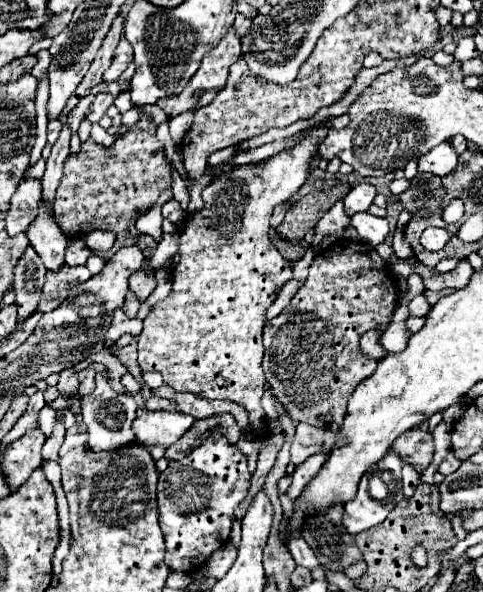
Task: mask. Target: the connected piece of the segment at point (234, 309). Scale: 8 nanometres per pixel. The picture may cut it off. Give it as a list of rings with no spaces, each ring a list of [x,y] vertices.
[[[320,123],[316,127],[310,127],[306,131],[300,133],[302,139],[296,141],[296,145],[292,149],[284,149],[280,151],[278,155],[272,155],[268,159],[264,159],[262,163],[256,163],[256,165],[244,165],[242,173],[244,175],[218,175],[214,177],[202,191],[202,201],[204,201],[204,207],[200,211],[194,211],[188,215],[188,219],[184,221],[184,227],[180,229],[180,241],[178,241],[178,265],[172,269],[172,291],[170,295],[156,303],[152,307],[152,311],[146,315],[144,319],[144,329],[138,337],[138,363],[142,367],[142,371],[158,371],[162,373],[164,377],[164,383],[168,387],[172,387],[174,391],[190,391],[190,393],[196,393],[200,397],[206,397],[206,399],[230,399],[230,401],[236,401],[240,405],[246,407],[248,411],[248,419],[250,419],[250,425],[252,425],[252,431],[254,433],[260,433],[264,427],[266,427],[266,419],[264,419],[264,409],[260,405],[260,397],[264,393],[264,385],[266,385],[266,379],[264,379],[264,371],[262,371],[262,355],[264,355],[264,347],[262,347],[262,327],[264,327],[264,313],[266,309],[272,305],[272,301],[276,299],[274,291],[280,289],[288,279],[292,279],[292,267],[290,267],[290,261],[286,261],[278,249],[272,245],[270,237],[268,237],[268,231],[270,231],[270,215],[274,211],[276,205],[288,201],[308,179],[308,173],[310,173],[310,165],[312,165],[312,159],[314,155],[318,153],[318,147],[320,147],[320,141],[328,135],[328,123]]]

